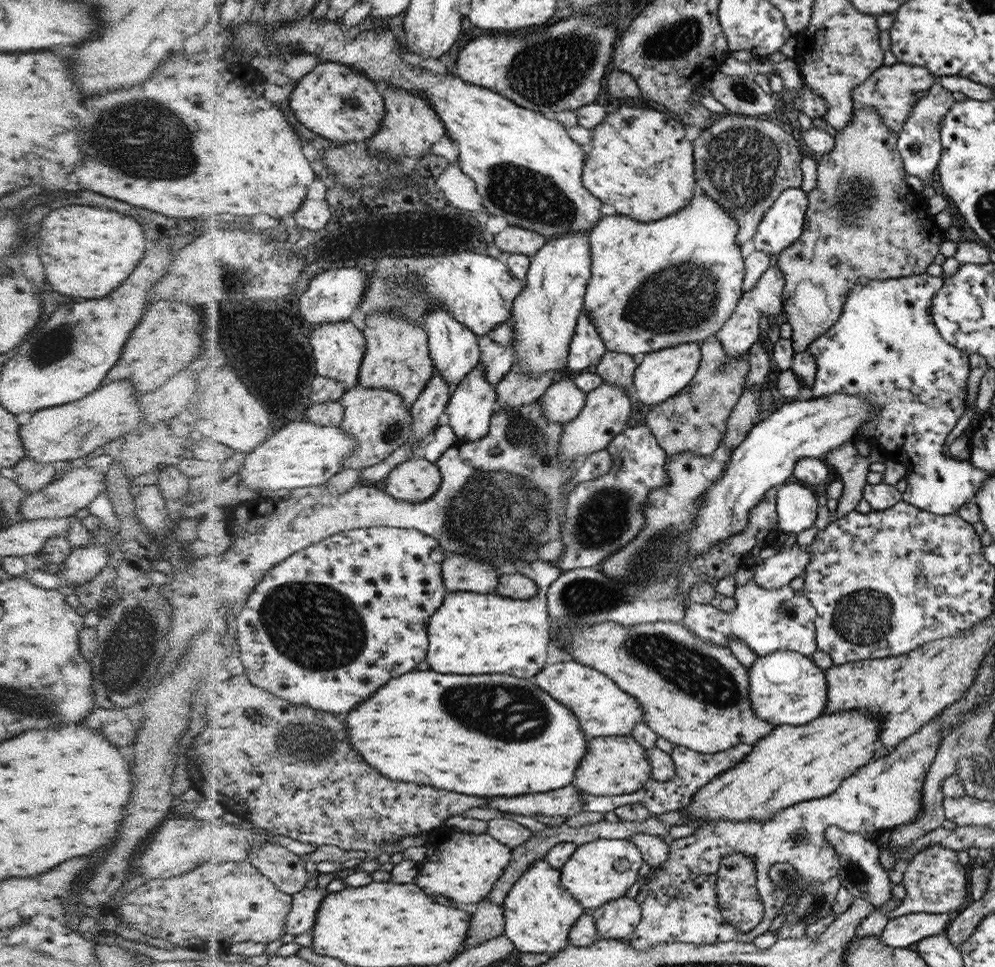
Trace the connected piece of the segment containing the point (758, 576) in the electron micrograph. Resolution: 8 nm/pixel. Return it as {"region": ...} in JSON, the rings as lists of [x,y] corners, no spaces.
{"region":[[[798,543],[792,547],[777,549],[769,558],[753,568],[752,582],[757,582],[766,589],[778,589],[790,585],[792,580],[802,576],[812,560],[810,548],[801,548]]]}

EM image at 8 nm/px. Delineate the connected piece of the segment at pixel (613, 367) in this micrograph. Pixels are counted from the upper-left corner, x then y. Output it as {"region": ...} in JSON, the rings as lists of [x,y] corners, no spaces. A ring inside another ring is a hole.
{"region":[[[607,350],[600,361],[596,366],[596,374],[603,379],[603,382],[622,386],[626,392],[633,396],[634,370],[637,369],[636,362],[632,360],[632,355]]]}

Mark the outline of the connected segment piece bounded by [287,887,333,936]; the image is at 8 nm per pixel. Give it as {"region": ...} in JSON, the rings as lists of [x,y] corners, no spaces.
{"region":[[[308,888],[294,895],[293,912],[288,920],[288,933],[295,936],[314,932],[318,925],[319,913],[324,900],[333,892],[326,888]]]}

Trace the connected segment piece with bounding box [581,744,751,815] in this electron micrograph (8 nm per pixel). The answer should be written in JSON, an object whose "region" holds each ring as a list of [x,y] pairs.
{"region":[[[738,744],[736,747],[728,748],[726,751],[718,751],[716,753],[700,753],[695,749],[686,748],[685,746],[675,745],[672,757],[676,774],[667,782],[659,782],[651,779],[640,791],[632,794],[624,794],[622,796],[590,796],[585,795],[583,800],[583,812],[607,813],[626,804],[642,803],[648,809],[651,815],[660,815],[672,810],[682,810],[693,802],[696,794],[712,781],[716,780],[716,776],[722,775],[730,768],[736,767],[736,764],[742,763],[750,755],[750,747],[748,744]]]}

